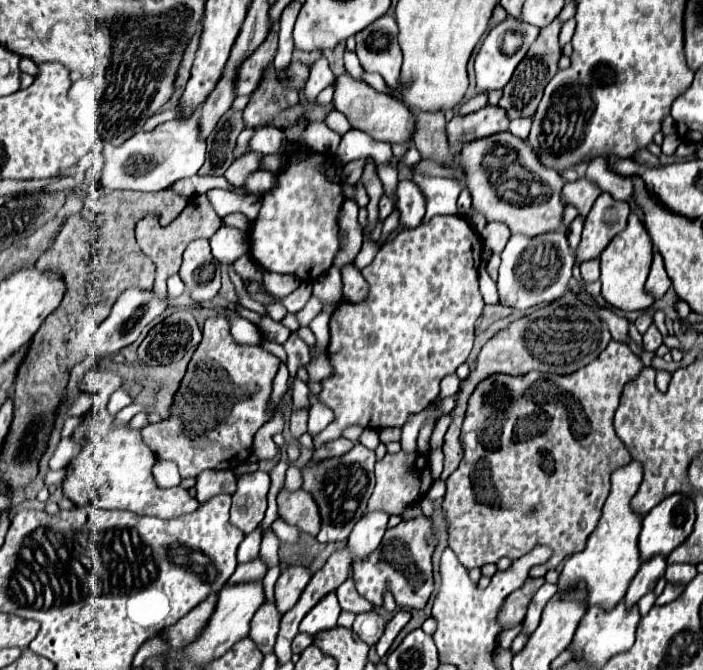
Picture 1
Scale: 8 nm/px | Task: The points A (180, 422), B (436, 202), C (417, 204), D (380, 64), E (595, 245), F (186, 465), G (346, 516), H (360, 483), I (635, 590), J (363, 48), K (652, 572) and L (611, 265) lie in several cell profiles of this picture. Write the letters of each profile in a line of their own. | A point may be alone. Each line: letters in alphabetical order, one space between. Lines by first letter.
A F
B
C
D J
E
G H
I K
L

